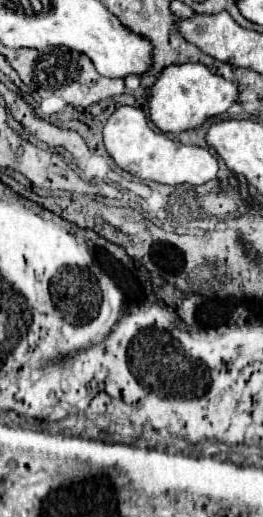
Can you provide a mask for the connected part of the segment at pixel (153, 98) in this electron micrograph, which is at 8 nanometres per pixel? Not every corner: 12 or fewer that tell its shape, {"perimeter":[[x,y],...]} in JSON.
{"perimeter":[[203,64],[163,70],[151,120],[195,130],[237,104],[239,88]]}

